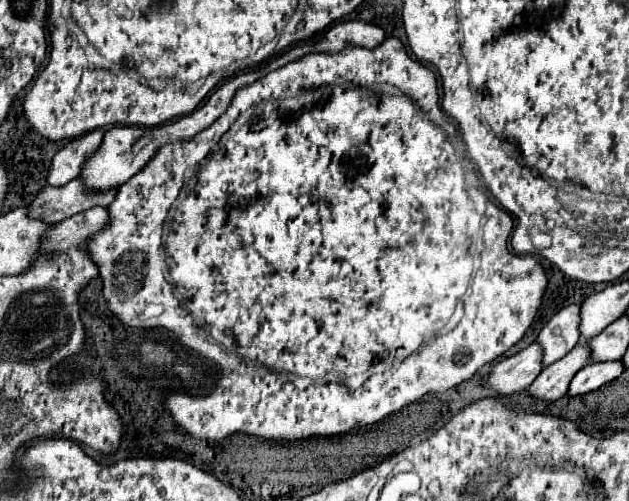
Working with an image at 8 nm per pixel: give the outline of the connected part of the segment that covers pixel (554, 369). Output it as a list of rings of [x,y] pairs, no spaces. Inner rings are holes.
[[[579,340],[577,346],[567,356],[547,366],[537,376],[537,380],[529,386],[529,394],[549,402],[565,396],[573,376],[587,364],[589,364],[589,340]]]

